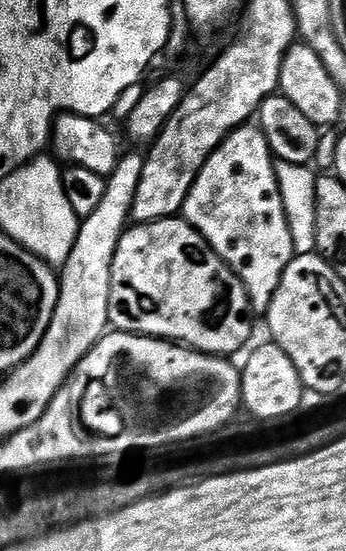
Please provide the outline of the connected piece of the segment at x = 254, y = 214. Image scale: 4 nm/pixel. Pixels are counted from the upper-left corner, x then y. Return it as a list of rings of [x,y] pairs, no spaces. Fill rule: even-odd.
[[[246,123],[225,138],[224,143],[211,154],[199,171],[185,200],[183,217],[199,230],[203,239],[207,239],[207,243],[224,259],[227,267],[231,267],[233,274],[245,284],[254,314],[268,314],[271,299],[275,299],[275,291],[279,291],[283,271],[287,271],[295,254],[287,211],[283,211],[283,195],[279,195],[275,158],[261,128],[256,124]]]

